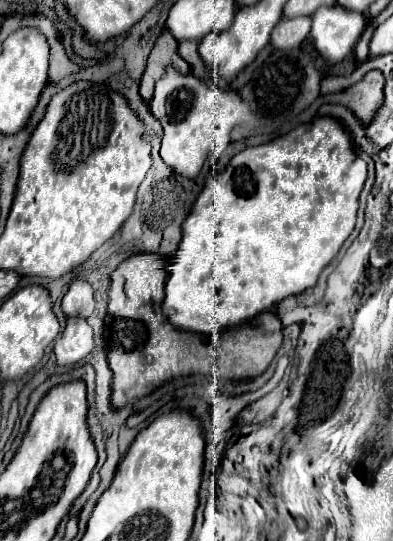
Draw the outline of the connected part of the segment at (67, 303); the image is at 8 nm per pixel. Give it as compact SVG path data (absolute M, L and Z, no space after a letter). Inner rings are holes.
M75 280L67 294L63 296L61 310L67 316L77 316L77 318L89 318L95 310L95 298L93 298L93 288L85 280Z

